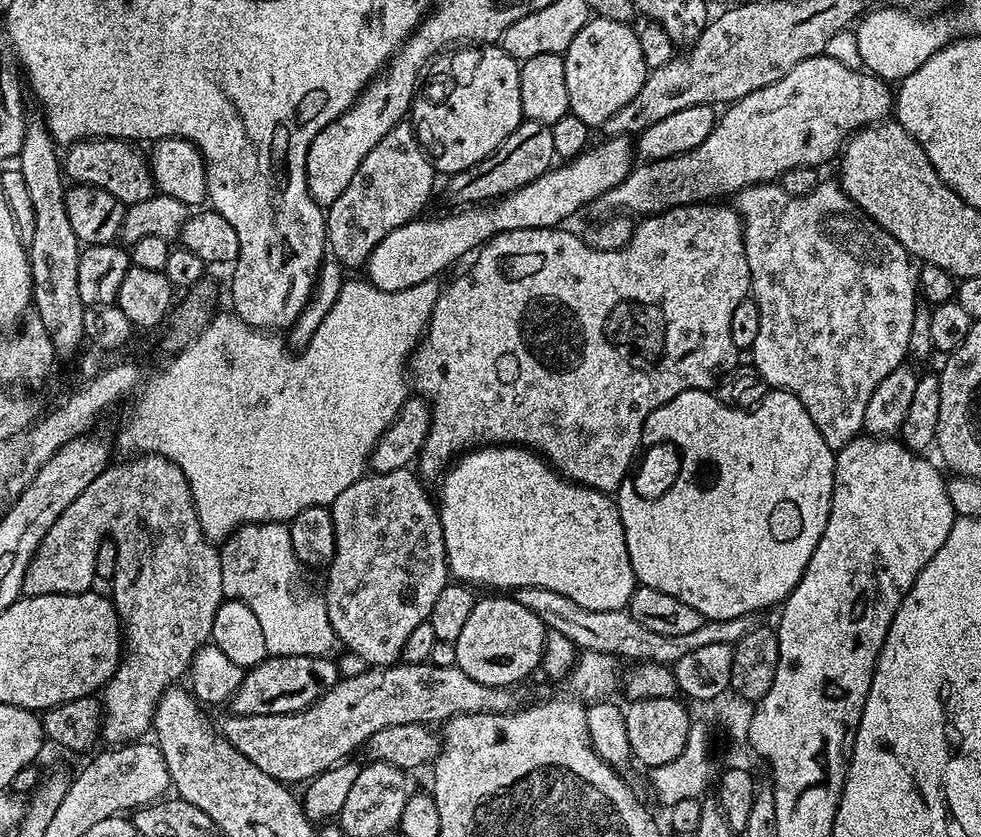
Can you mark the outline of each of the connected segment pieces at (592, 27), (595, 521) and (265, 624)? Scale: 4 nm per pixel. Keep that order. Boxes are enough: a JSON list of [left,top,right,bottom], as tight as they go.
[[562,15,650,126],[438,444,638,610],[219,523,338,656]]

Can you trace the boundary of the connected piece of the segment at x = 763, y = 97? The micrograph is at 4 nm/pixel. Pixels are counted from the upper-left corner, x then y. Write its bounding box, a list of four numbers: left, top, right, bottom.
[599,54,894,218]

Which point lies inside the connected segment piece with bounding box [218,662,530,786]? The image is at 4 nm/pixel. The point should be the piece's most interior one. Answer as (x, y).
(290, 747)

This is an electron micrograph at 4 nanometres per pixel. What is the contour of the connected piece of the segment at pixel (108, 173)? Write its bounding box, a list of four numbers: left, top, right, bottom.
[62,137,153,205]

